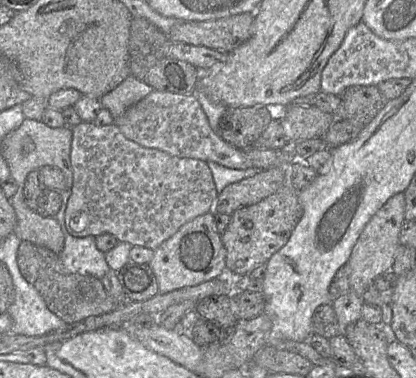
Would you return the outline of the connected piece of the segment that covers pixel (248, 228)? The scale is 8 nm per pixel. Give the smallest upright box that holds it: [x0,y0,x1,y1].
[221,185,302,277]

